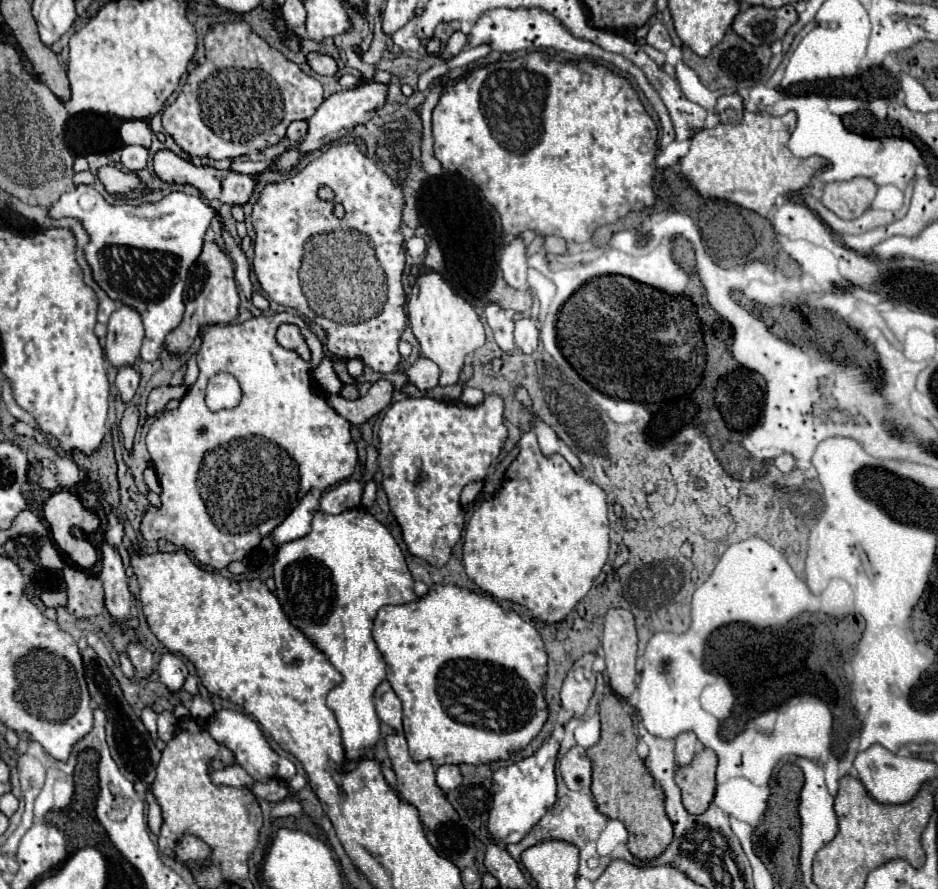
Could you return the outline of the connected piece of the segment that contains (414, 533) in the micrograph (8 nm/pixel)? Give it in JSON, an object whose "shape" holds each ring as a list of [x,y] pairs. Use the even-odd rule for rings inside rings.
{"shape":[[[486,394],[476,406],[460,406],[454,402],[442,402],[428,396],[404,398],[394,402],[380,424],[378,462],[382,468],[382,488],[388,494],[390,510],[396,516],[408,552],[426,560],[430,566],[444,566],[450,560],[452,548],[460,540],[464,528],[466,510],[460,504],[460,492],[468,482],[484,480],[492,462],[498,458],[506,442],[504,426],[504,402],[498,394]]]}

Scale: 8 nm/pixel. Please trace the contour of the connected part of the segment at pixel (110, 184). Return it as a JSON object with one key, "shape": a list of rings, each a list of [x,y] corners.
{"shape":[[[100,166],[98,180],[102,182],[104,190],[114,198],[120,198],[120,196],[142,198],[152,192],[148,186],[144,186],[144,182],[136,172],[128,172],[120,166]]]}

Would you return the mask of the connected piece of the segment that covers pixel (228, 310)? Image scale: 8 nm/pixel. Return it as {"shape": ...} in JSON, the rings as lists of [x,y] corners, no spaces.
{"shape":[[[206,242],[202,248],[202,254],[190,268],[186,290],[184,290],[184,304],[186,304],[186,312],[182,322],[166,336],[168,352],[186,352],[204,326],[224,324],[238,316],[240,296],[238,296],[238,288],[234,280],[234,266],[232,266],[232,260],[220,250],[216,242]]]}

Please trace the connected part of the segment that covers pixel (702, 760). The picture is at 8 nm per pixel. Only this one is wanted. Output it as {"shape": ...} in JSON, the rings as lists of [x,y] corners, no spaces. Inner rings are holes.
{"shape":[[[710,748],[696,752],[696,760],[688,768],[676,770],[676,784],[682,790],[682,802],[690,814],[702,814],[714,798],[718,756]]]}

